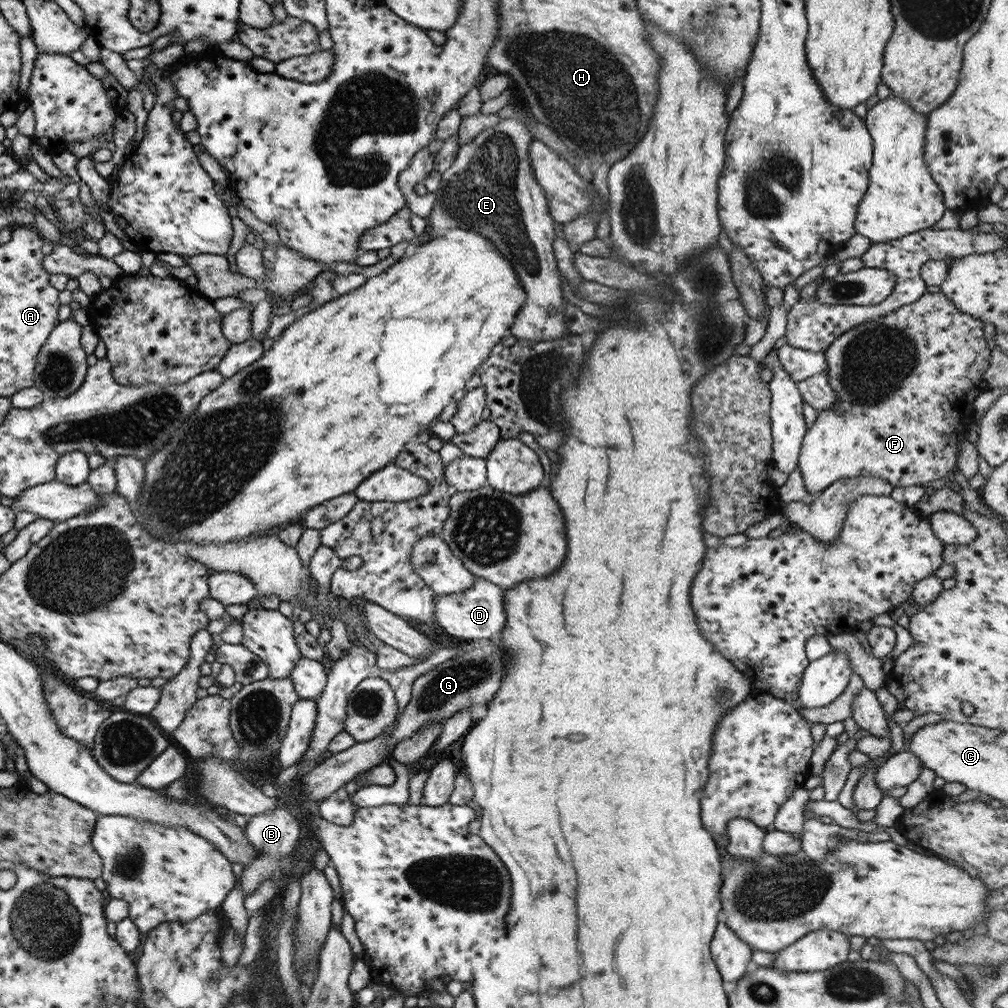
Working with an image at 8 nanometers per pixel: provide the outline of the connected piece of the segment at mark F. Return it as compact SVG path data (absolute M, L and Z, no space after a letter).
M939 291L937 294L925 293L913 303L895 308L893 312L888 312L885 316L879 316L875 320L861 322L861 324L857 324L837 336L824 350L828 385L835 391L837 400L833 402L831 408L818 412L814 422L809 428L806 428L796 464L808 494L814 496L839 478L857 475L883 478L893 487L921 486L929 482L934 486L954 488L949 476L953 471L959 470L956 462L957 445L961 444L959 439L966 436L967 429L973 423L972 402L980 394L978 384L987 369L989 353L991 353L989 350L990 341L983 338L982 326L981 320L977 320L965 312L959 312Z

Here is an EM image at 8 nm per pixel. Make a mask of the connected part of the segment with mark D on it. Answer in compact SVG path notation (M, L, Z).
M475 576L469 590L461 590L459 594L435 595L433 604L437 624L447 634L461 640L462 644L496 639L505 626L503 591L497 584L491 584L489 580L483 580L479 576Z

